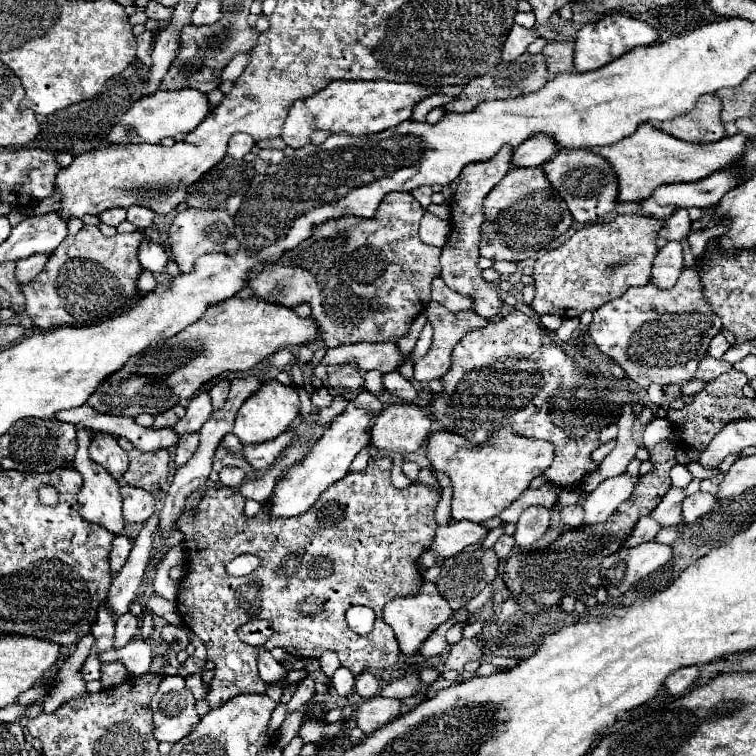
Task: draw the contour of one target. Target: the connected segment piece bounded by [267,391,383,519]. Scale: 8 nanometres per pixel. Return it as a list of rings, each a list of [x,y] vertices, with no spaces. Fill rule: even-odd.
[[[361,391],[355,399],[349,401],[345,413],[341,413],[325,431],[325,435],[309,449],[309,453],[295,465],[291,465],[281,479],[277,479],[271,497],[269,497],[269,517],[295,517],[313,507],[319,495],[329,489],[335,481],[343,479],[349,471],[355,455],[369,445],[369,429],[375,423],[375,417],[381,413],[383,403],[379,397]]]

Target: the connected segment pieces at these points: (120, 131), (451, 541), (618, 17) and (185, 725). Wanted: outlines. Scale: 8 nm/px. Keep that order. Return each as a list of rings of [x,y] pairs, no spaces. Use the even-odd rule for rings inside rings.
[[[181,89],[181,91],[155,91],[137,99],[121,117],[117,125],[113,125],[111,133],[105,137],[107,145],[159,145],[165,137],[177,137],[181,133],[193,131],[211,111],[207,97],[195,89]]]
[[[449,521],[445,527],[437,527],[437,537],[431,545],[439,553],[439,557],[449,557],[461,551],[467,545],[485,541],[489,529],[481,523],[473,521]]]
[[[611,13],[605,15],[599,23],[589,23],[585,25],[575,39],[575,71],[577,73],[585,73],[585,71],[593,71],[599,69],[607,63],[611,63],[613,59],[621,57],[623,53],[635,49],[635,47],[647,47],[653,45],[657,41],[657,33],[655,29],[651,29],[647,23],[621,15],[621,13]]]
[[[165,675],[153,695],[153,737],[177,743],[199,723],[195,699],[179,675]]]

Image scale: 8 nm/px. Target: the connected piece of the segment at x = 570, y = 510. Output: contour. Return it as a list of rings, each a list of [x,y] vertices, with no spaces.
[[[569,505],[561,509],[561,521],[565,523],[565,527],[575,529],[581,525],[581,517],[583,517],[583,509],[579,505]]]

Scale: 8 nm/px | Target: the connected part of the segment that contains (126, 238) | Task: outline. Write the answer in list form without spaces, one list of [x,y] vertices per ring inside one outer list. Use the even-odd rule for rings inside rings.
[[[85,225],[75,237],[69,235],[63,239],[35,281],[21,285],[27,299],[25,311],[37,327],[55,329],[63,325],[97,325],[131,309],[139,301],[137,279],[143,271],[137,251],[139,245],[149,239],[147,231],[117,233],[109,239],[99,227]]]

